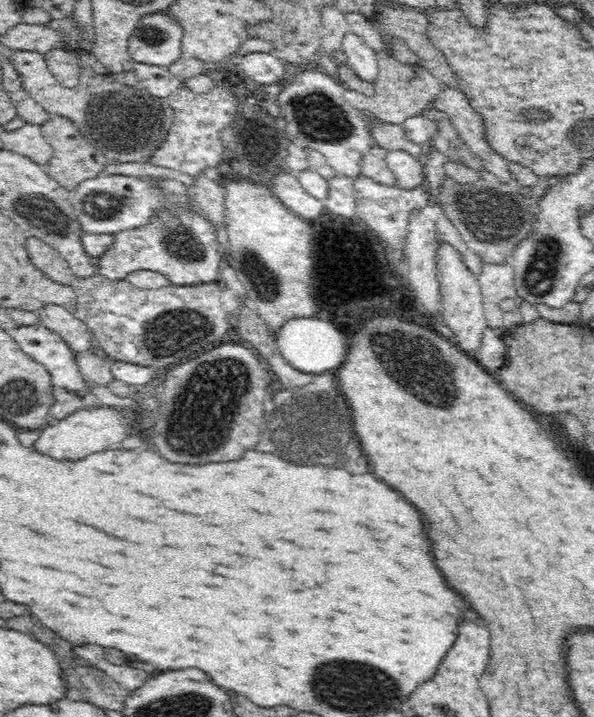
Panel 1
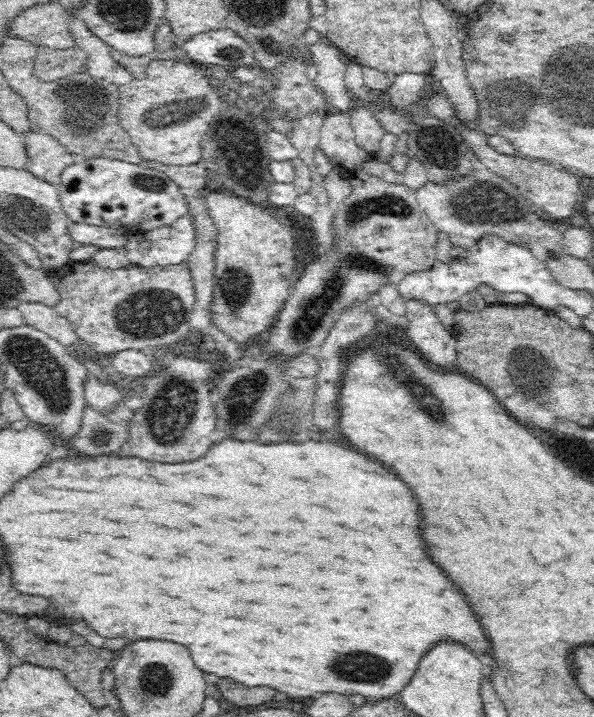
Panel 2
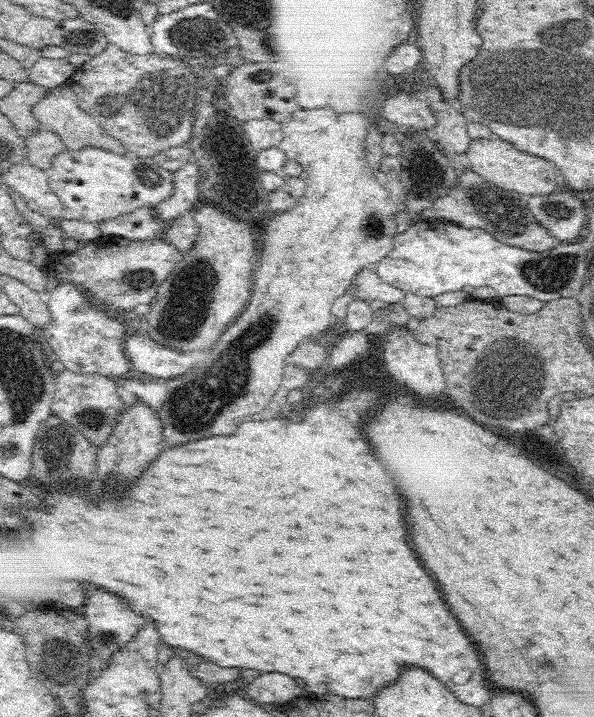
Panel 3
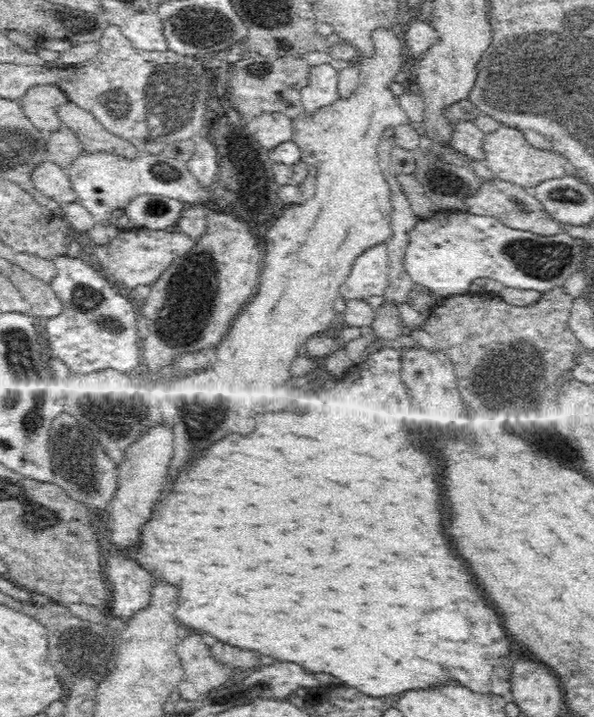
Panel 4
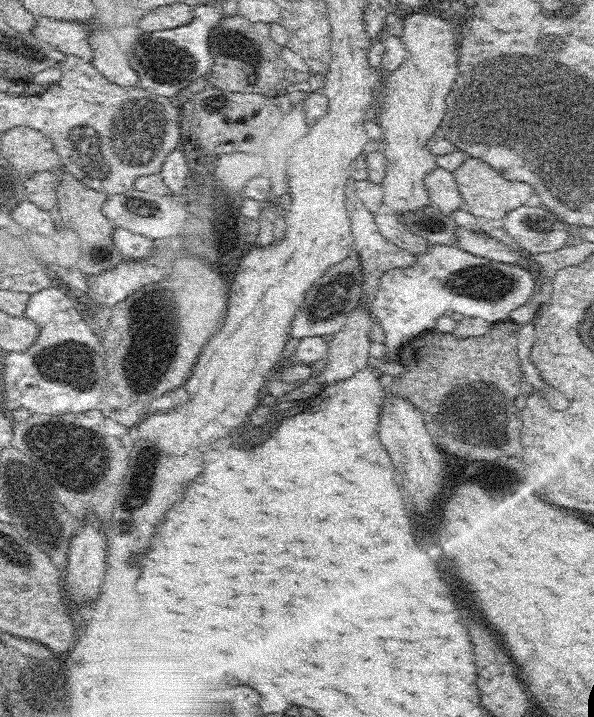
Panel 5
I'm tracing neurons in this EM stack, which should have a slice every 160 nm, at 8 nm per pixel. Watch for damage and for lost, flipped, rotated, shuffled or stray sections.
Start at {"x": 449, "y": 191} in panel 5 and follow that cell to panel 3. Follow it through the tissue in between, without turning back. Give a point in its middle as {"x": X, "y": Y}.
{"x": 451, "y": 132}

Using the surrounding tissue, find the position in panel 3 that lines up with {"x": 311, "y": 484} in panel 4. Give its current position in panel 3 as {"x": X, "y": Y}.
{"x": 282, "y": 489}

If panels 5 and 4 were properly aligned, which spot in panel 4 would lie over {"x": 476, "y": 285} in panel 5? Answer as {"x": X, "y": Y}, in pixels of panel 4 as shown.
{"x": 501, "y": 250}

